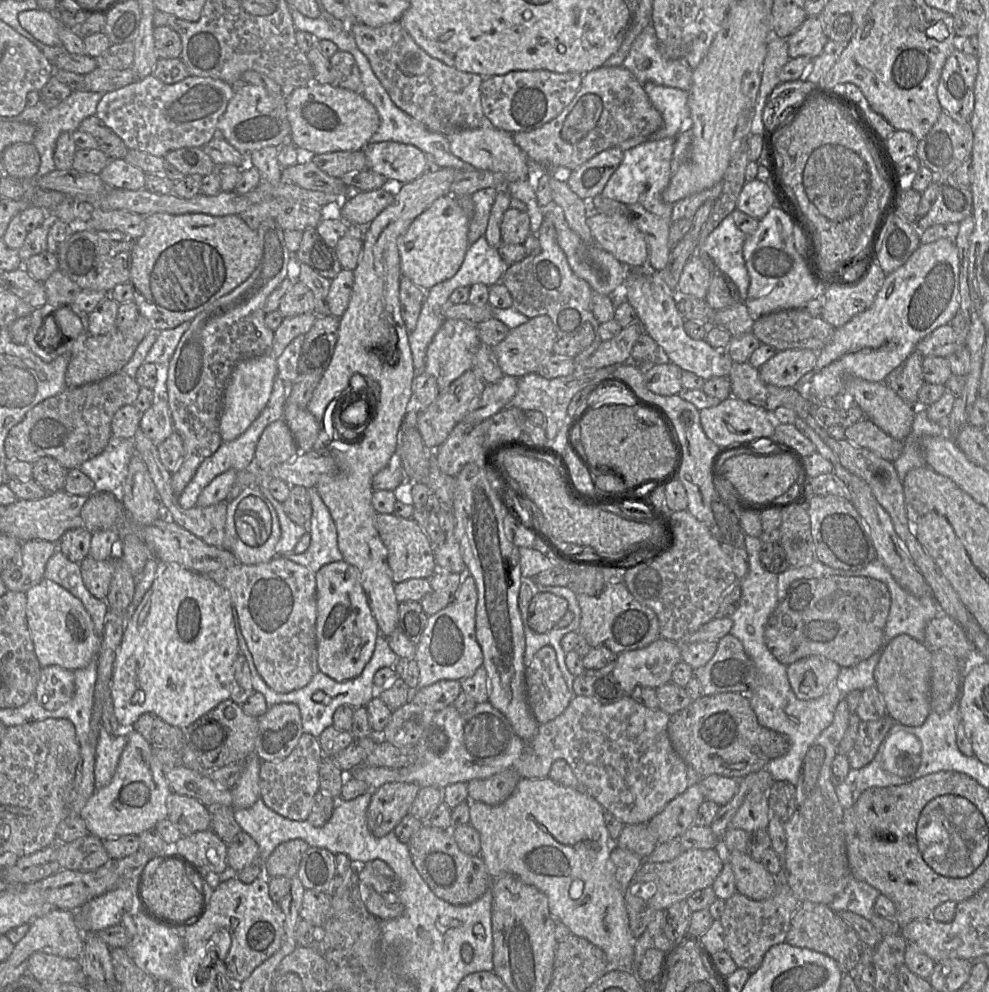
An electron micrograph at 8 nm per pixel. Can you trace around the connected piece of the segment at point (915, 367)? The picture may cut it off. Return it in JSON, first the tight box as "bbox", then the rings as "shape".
{"bbox":[884,350,925,413],"shape":[[[914,350],[907,359],[901,363],[896,369],[894,369],[892,372],[887,375],[887,377],[884,379],[884,383],[892,389],[905,403],[915,407],[915,413],[916,409],[919,407],[918,405],[918,393],[923,384],[925,383],[923,378],[923,372],[922,372],[922,361],[923,361],[923,355],[918,352],[917,350]]]}

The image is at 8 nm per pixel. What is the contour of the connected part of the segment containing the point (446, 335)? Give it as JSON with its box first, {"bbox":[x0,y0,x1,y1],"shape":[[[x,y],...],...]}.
{"bbox":[424,319,481,391],"shape":[[[445,319],[428,346],[424,372],[436,379],[440,391],[447,389],[466,371],[473,369],[473,356],[481,345],[477,325],[471,321]]]}

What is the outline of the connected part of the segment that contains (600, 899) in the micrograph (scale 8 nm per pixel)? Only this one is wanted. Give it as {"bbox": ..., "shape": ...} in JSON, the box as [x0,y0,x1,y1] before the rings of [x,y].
{"bbox":[469,776,635,972],"shape":[[[548,776],[521,778],[513,793],[499,805],[470,801],[469,824],[480,834],[480,857],[492,878],[509,873],[536,887],[547,896],[552,917],[559,919],[571,934],[599,947],[611,968],[633,972],[635,938],[629,929],[624,891],[615,878],[610,860],[612,841],[604,821],[604,809],[595,798],[558,784]]]}

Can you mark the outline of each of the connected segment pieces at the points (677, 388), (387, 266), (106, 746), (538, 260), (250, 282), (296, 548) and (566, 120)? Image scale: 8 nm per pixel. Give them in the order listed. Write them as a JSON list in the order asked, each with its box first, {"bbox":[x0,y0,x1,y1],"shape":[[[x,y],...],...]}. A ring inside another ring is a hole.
[{"bbox":[640,361,684,396],"shape":[[[670,361],[640,367],[644,367],[646,387],[653,393],[670,396],[679,394],[684,389],[681,382],[682,370]]]},{"bbox":[307,168,457,637],"shape":[[[431,168],[415,180],[396,184],[394,186],[394,201],[386,207],[377,217],[364,227],[363,248],[358,259],[358,265],[354,269],[354,284],[348,307],[339,319],[338,340],[328,368],[323,373],[318,386],[316,387],[311,400],[307,405],[308,411],[321,422],[328,404],[336,398],[345,388],[348,387],[351,378],[355,374],[363,376],[370,393],[377,398],[378,408],[373,418],[373,408],[369,406],[367,418],[366,435],[364,439],[348,442],[332,440],[324,444],[319,439],[314,448],[326,450],[336,461],[338,472],[334,475],[323,475],[318,480],[315,488],[327,506],[336,526],[338,535],[338,548],[343,556],[343,561],[356,567],[360,574],[360,582],[365,591],[369,607],[379,627],[379,632],[388,637],[397,627],[399,621],[399,603],[395,596],[395,583],[391,577],[391,570],[388,565],[388,552],[383,544],[375,526],[377,512],[372,506],[372,479],[384,469],[389,462],[394,462],[398,432],[402,426],[404,416],[407,412],[407,404],[413,395],[413,380],[415,369],[412,352],[409,344],[409,331],[403,321],[400,308],[400,254],[398,250],[398,238],[405,233],[412,222],[428,209],[438,198],[450,194],[451,184],[457,170],[454,168]],[[379,349],[382,357],[375,353]],[[388,356],[393,364],[386,361]]]},{"bbox":[95,719,126,789],"shape":[[[101,719],[101,728],[95,751],[95,789],[102,788],[111,781],[126,743],[126,730],[120,735],[111,735],[102,727]]]},{"bbox":[501,216,602,369],"shape":[[[544,216],[537,236],[541,252],[537,255],[526,255],[521,261],[510,265],[501,281],[512,295],[513,306],[529,319],[548,315],[554,323],[558,338],[574,336],[586,322],[592,324],[595,333],[593,342],[574,358],[578,369],[602,343],[599,334],[600,322],[591,309],[593,290],[588,282],[579,278],[571,269],[564,251],[557,242],[555,225],[549,216]]]},{"bbox":[165,219,297,496],"shape":[[[274,219],[264,220],[256,232],[260,241],[260,259],[253,273],[232,292],[219,298],[191,320],[190,328],[181,337],[169,362],[165,395],[174,431],[181,436],[184,447],[183,459],[171,477],[172,488],[176,496],[183,492],[200,464],[211,456],[223,442],[220,434],[220,419],[224,393],[234,368],[241,361],[269,354],[272,349],[274,331],[265,324],[264,305],[277,286],[285,278],[293,276],[297,260],[285,244],[284,230]]]},{"bbox":[259,485,311,555],"shape":[[[260,485],[259,490],[273,505],[279,519],[281,537],[276,544],[276,555],[302,554],[310,546],[311,536],[308,527],[292,522],[283,510],[283,507],[274,499],[267,485]]]},{"bbox":[511,66,662,170],"shape":[[[601,66],[582,74],[582,81],[577,94],[555,118],[534,130],[511,134],[514,142],[530,161],[535,161],[550,169],[563,166],[575,170],[598,153],[619,146],[620,143],[630,138],[650,135],[662,126],[662,115],[651,104],[643,84],[629,70],[622,66]]]}]

